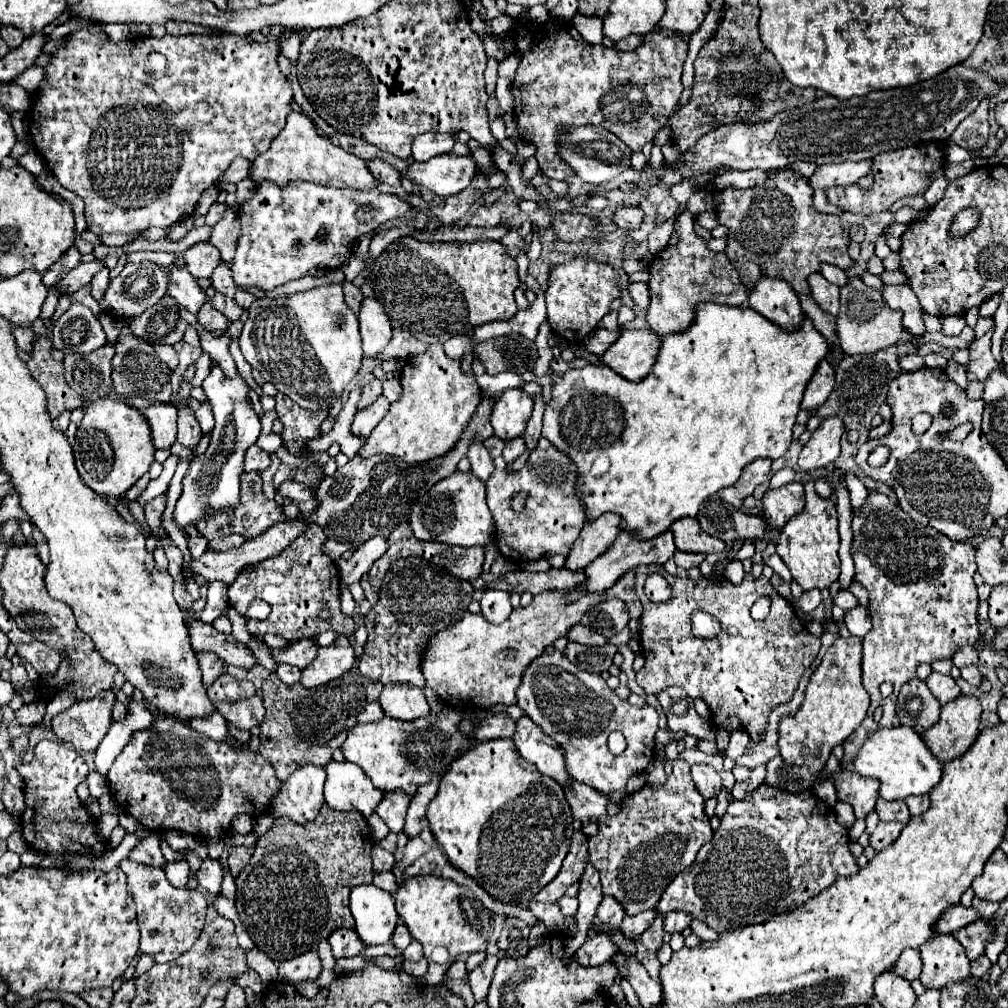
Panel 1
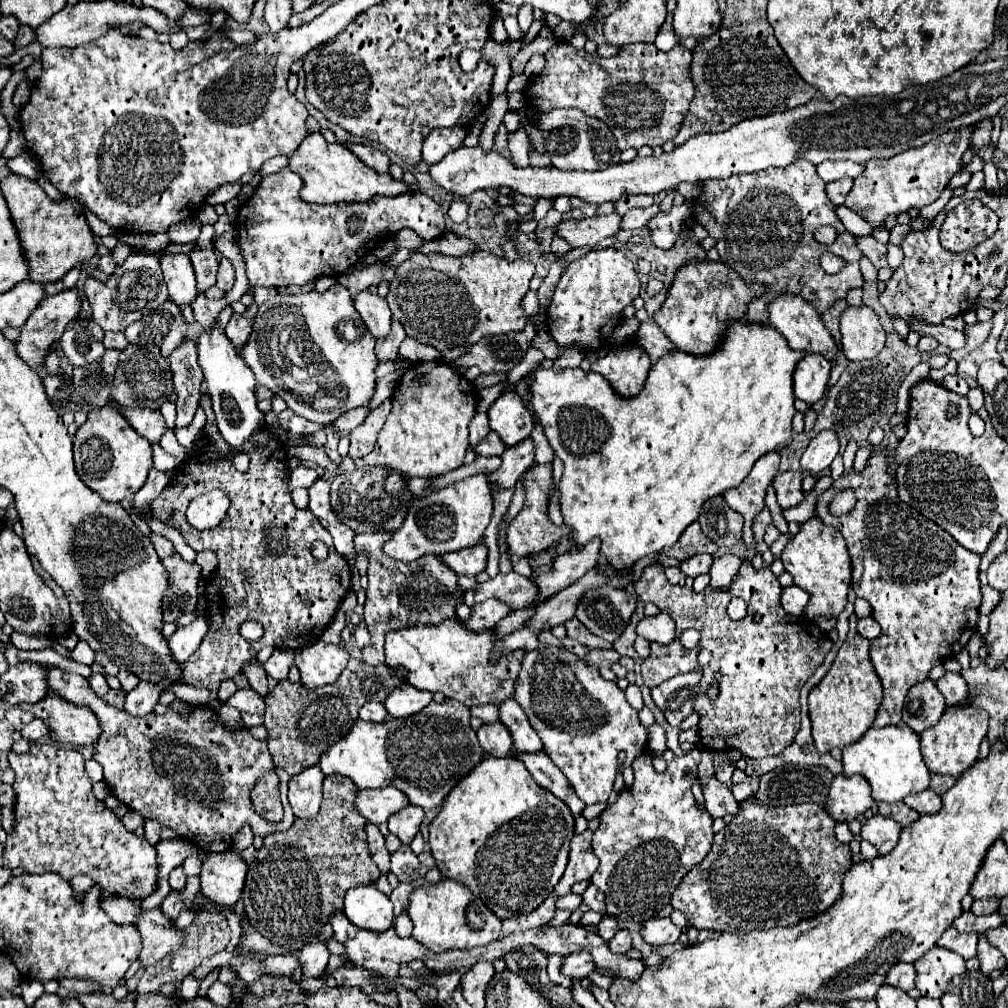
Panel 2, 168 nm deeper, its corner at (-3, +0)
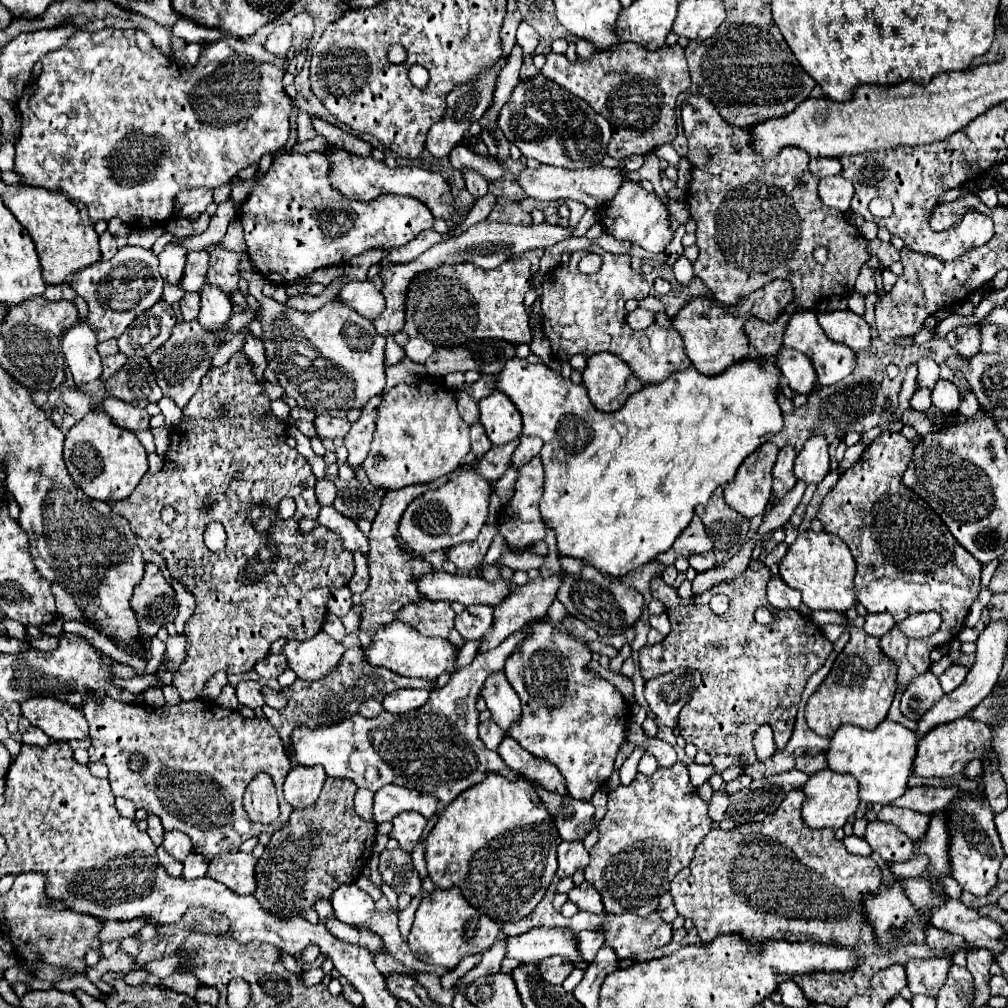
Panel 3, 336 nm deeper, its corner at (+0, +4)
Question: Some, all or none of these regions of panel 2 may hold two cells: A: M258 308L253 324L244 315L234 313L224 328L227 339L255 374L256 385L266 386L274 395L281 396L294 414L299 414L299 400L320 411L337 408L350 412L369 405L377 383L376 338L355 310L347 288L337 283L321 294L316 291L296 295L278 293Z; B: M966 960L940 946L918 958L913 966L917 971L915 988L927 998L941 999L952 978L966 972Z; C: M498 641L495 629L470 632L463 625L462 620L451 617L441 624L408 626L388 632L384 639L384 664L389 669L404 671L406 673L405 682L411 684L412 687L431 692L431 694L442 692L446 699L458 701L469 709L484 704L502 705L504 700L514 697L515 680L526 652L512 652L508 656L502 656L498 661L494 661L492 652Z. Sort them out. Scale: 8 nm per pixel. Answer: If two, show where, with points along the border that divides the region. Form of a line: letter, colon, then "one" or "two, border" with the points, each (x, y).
A: two, border (253, 324), (248, 340), (241, 347), (242, 354)
B: one
C: one

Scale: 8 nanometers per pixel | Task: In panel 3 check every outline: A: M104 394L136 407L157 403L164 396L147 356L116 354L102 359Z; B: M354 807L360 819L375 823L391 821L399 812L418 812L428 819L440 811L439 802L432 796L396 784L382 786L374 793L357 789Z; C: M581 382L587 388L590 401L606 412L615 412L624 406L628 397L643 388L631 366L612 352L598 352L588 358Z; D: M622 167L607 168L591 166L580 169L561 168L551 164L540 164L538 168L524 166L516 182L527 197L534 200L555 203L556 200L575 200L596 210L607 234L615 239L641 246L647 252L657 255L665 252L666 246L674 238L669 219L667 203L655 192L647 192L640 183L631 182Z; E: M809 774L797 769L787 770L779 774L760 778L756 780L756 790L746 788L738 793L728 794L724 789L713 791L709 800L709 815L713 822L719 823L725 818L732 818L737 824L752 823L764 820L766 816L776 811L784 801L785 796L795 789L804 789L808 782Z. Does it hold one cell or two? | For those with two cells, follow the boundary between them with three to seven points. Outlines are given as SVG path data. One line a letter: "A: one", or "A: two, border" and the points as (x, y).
A: two, border (127, 357), (122, 366), (104, 381)
B: two, border (373, 793), (372, 807), (373, 820)
C: one
D: two, border (628, 181), (613, 196), (598, 211)
E: one

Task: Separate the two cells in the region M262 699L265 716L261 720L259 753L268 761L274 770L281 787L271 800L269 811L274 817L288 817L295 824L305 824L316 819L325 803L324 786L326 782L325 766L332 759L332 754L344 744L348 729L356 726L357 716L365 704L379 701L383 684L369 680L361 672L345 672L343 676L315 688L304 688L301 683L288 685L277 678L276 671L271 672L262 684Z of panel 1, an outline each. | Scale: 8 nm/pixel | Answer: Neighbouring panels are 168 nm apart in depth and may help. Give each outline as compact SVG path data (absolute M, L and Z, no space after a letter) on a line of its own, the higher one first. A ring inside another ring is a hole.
M274 671L264 680L261 689L265 716L259 725L259 753L272 766L276 779L281 783L286 781L297 768L304 765L325 768L333 760L332 754L334 754L334 751L341 748L341 744L344 744L345 737L348 737L348 729L358 723L357 716L360 714L361 709L364 709L365 704L379 701L383 684L369 680L369 678L362 676L361 672L349 671L327 684L315 688L304 688L301 683L294 685L282 683L282 680L277 678L276 671Z
M304 765L281 782L280 791L271 800L269 811L274 817L288 817L295 824L316 819L325 803L325 768Z

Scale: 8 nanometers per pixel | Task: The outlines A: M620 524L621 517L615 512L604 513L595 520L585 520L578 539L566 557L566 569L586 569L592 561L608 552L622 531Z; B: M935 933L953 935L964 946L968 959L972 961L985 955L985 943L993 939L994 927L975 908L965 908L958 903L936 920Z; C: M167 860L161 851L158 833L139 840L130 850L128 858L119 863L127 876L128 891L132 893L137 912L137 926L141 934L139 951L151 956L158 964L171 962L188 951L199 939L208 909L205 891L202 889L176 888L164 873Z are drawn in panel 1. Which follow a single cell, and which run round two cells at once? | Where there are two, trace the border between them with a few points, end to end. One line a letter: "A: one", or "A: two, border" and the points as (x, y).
A: one
B: two, border (980, 917), (963, 925), (953, 934)
C: two, border (128, 859), (147, 863), (151, 866), (158, 866), (162, 869)

